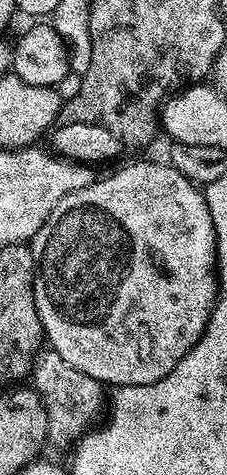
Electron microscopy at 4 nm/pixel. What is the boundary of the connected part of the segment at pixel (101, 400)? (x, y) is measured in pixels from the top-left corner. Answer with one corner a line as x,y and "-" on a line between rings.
52,350
42,351
38,355
31,373
31,387
41,395
45,407
49,427
48,443
58,444
61,448
72,449
98,423
97,415
101,407
107,404
107,392
100,380
83,374
83,370
75,370
71,362

